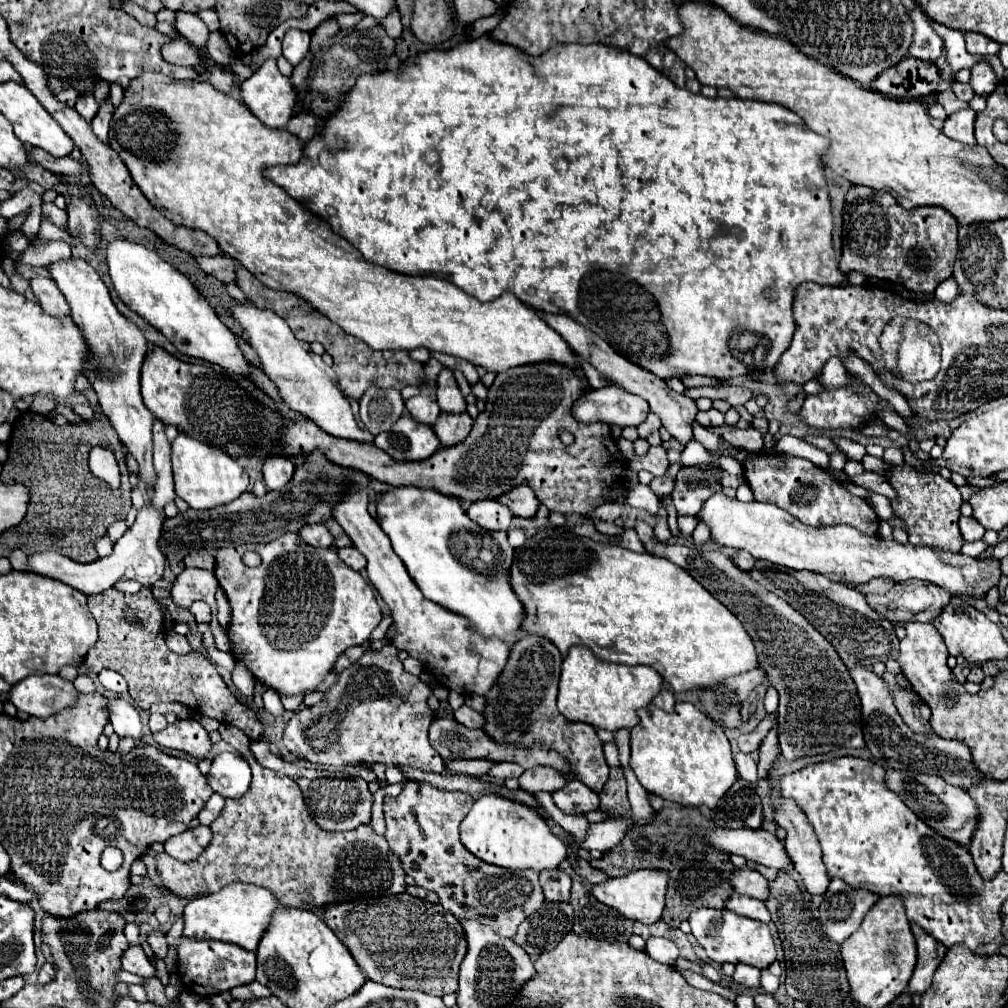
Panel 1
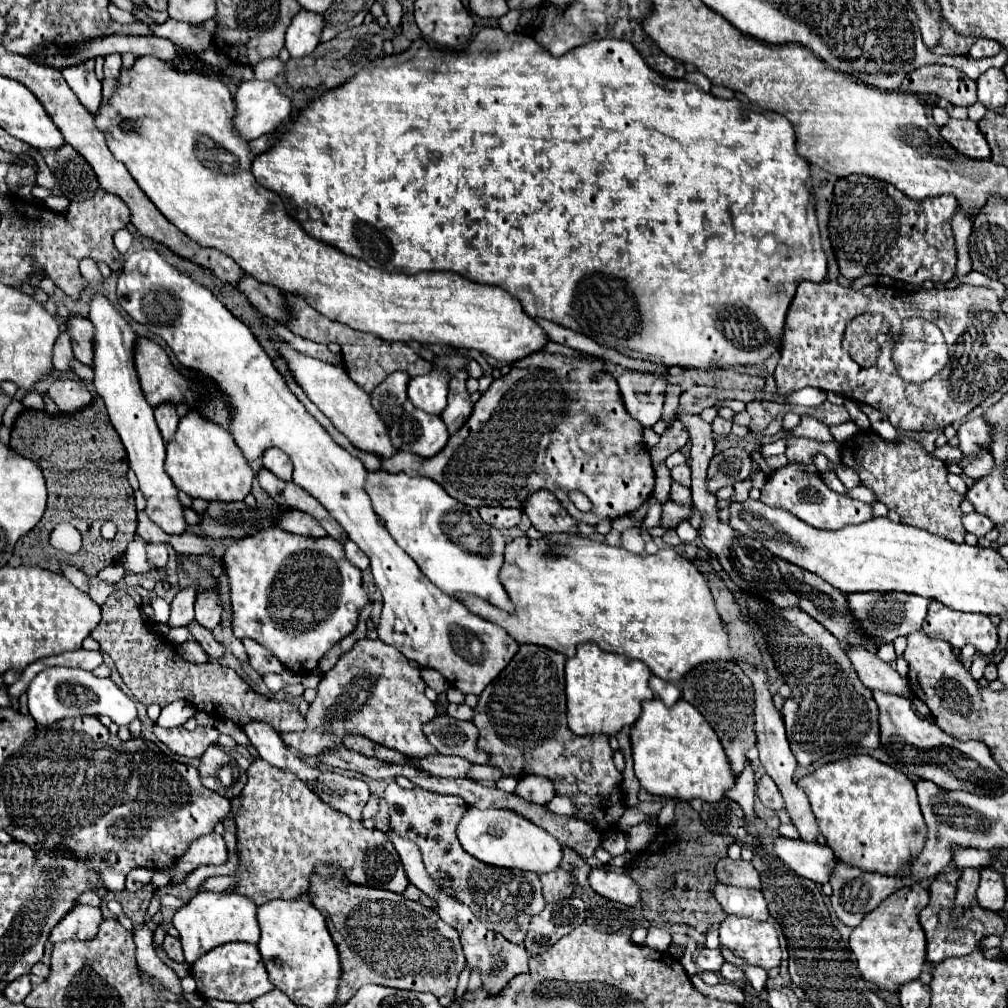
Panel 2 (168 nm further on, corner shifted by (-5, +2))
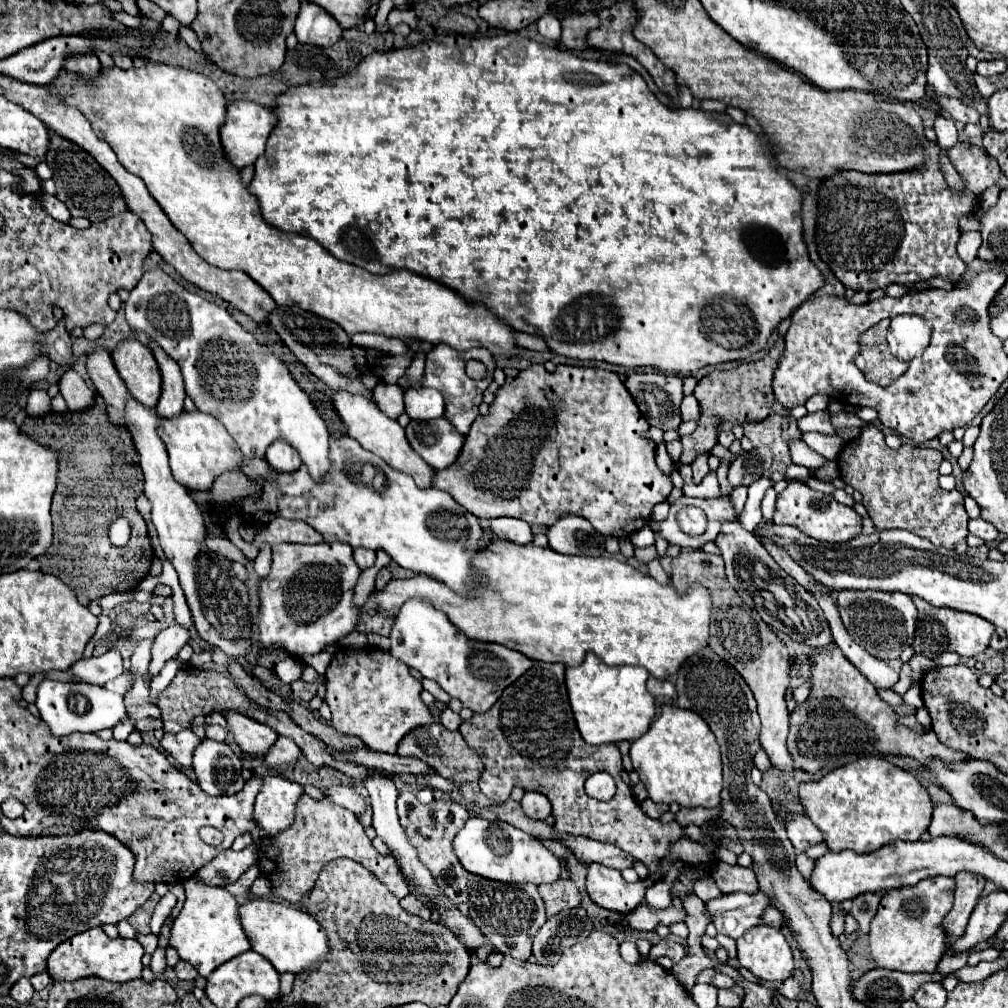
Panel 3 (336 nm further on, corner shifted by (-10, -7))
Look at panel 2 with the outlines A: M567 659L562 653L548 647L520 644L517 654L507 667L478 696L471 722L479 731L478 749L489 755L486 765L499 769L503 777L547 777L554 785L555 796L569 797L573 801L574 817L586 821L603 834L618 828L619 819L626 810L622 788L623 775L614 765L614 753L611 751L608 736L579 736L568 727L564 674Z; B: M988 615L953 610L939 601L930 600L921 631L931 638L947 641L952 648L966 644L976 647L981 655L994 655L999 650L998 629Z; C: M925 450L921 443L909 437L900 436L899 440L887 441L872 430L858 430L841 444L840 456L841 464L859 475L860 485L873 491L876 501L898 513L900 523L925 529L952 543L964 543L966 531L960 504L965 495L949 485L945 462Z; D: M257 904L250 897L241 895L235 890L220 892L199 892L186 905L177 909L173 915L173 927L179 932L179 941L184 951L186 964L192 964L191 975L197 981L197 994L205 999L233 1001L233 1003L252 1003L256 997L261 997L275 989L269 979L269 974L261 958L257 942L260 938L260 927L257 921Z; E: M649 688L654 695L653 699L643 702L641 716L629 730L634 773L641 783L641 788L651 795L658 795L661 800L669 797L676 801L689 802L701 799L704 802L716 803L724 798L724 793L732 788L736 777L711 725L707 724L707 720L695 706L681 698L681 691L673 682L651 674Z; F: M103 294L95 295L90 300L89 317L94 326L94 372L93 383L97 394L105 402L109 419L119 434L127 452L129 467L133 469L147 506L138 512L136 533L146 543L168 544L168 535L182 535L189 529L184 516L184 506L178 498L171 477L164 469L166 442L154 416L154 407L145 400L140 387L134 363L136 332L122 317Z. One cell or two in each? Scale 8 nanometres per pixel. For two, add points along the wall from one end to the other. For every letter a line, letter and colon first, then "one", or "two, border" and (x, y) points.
A: one
B: one
C: one
D: two, border (256, 944), (244, 941), (231, 941), (220, 944), (203, 953), (192, 964)
E: two, border (654, 696), (656, 695), (668, 706), (680, 698)
F: two, border (144, 510), (148, 518), (168, 534)

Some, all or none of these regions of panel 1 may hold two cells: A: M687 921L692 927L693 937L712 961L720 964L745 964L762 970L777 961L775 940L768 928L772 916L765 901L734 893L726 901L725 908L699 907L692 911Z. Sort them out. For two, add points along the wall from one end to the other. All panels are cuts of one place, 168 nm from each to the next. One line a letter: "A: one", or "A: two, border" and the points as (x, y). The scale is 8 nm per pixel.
A: two, border (725, 909), (746, 916), (767, 924)

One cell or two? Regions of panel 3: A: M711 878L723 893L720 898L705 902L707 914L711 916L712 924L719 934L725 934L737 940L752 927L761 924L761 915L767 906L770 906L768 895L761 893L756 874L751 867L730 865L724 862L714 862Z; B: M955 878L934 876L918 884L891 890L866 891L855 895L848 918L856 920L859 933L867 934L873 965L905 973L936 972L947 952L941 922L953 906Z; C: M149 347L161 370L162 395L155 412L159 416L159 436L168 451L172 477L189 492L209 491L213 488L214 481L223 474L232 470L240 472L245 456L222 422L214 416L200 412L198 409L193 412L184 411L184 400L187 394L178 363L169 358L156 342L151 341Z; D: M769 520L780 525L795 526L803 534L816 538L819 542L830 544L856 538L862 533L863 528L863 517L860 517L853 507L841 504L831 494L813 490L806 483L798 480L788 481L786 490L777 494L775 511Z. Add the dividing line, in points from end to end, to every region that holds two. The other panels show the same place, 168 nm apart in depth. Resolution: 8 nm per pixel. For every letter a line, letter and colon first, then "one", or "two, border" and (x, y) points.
A: two, border (759, 889), (753, 893), (735, 891), (723, 894)
B: two, border (889, 890), (879, 901), (878, 908), (871, 918), (867, 933)
C: two, border (183, 410), (178, 416), (169, 420), (159, 419)
D: one

